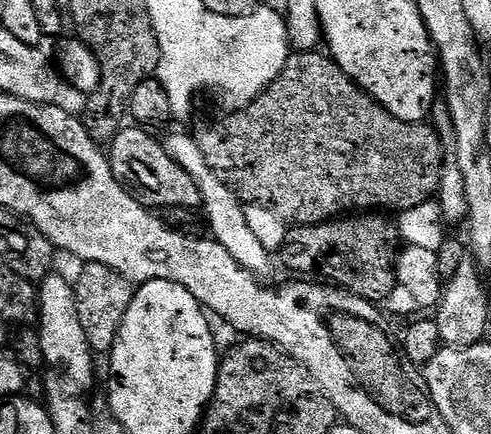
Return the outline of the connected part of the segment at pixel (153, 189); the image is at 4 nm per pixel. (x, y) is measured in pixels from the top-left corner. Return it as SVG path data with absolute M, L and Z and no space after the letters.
M139 125L125 126L114 138L110 140L110 162L112 172L118 182L124 184L145 207L149 209L160 209L156 207L196 207L201 206L202 200L198 185L190 177L190 173L186 169L182 169L182 165L178 165L174 161L174 157L170 157L167 146L163 142L160 143L155 139L151 130L145 129Z

